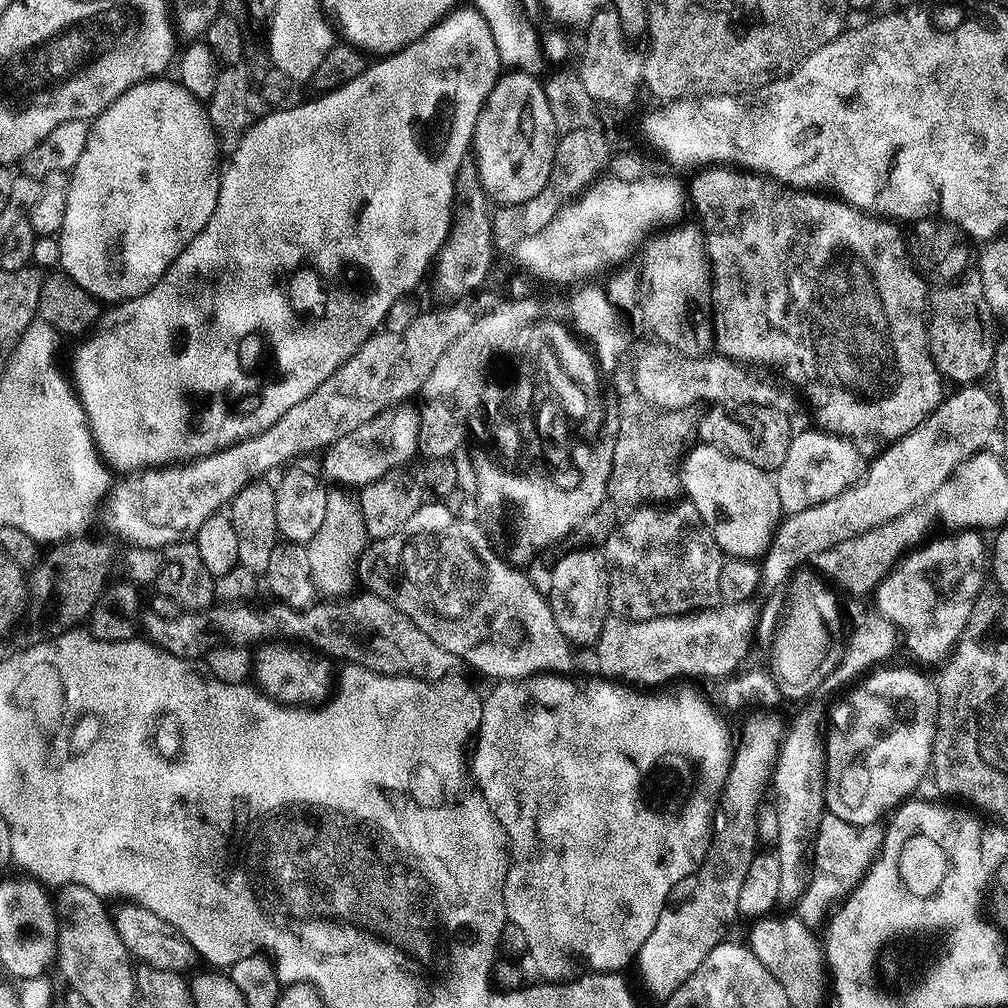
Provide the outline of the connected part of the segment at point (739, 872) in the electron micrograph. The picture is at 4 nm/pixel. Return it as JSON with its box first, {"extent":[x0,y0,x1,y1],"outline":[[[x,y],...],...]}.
{"extent":[638,772,764,1002],"outline":[[[729,772],[722,793],[724,829],[721,832],[719,829],[714,842],[709,843],[707,853],[694,873],[696,885],[681,904],[665,907],[658,918],[658,926],[654,926],[654,934],[650,934],[642,946],[638,976],[657,1002],[668,1000],[674,990],[702,966],[706,954],[725,939],[728,923],[737,919],[738,894],[746,879],[746,870],[750,870],[750,862],[758,854],[756,819],[761,804],[756,800],[756,792],[764,792],[756,776],[744,780],[744,772]]]}

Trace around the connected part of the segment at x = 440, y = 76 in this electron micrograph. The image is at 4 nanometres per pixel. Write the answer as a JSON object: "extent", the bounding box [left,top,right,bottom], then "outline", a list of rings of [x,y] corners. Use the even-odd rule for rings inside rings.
{"extent":[70,6,501,474],"outline":[[[457,6],[448,15],[442,17],[422,38],[410,42],[410,46],[406,46],[401,52],[396,52],[392,56],[386,56],[369,63],[365,67],[364,72],[358,74],[352,81],[346,81],[340,88],[317,95],[317,100],[308,100],[305,104],[294,105],[293,108],[284,106],[279,110],[269,111],[272,113],[269,116],[262,117],[257,124],[256,121],[249,123],[248,128],[244,131],[244,137],[238,141],[235,148],[231,149],[230,156],[232,156],[232,161],[229,164],[227,161],[220,177],[218,206],[214,206],[214,214],[210,214],[210,222],[206,222],[206,226],[200,231],[198,238],[194,238],[194,242],[190,242],[190,246],[186,246],[186,250],[182,250],[182,254],[178,254],[178,258],[174,258],[174,262],[166,270],[166,274],[162,274],[159,282],[146,294],[135,296],[129,300],[119,301],[115,306],[109,307],[112,309],[109,312],[107,309],[95,321],[90,334],[85,335],[81,339],[85,340],[77,346],[76,353],[72,356],[70,384],[80,399],[84,418],[88,421],[88,428],[92,431],[92,441],[95,442],[96,451],[100,453],[100,458],[104,461],[105,465],[117,473],[119,473],[118,471],[124,472],[120,474],[140,474],[145,470],[161,470],[169,466],[179,466],[185,462],[200,460],[204,456],[220,452],[222,449],[234,446],[238,442],[249,440],[252,436],[257,436],[266,430],[270,430],[270,426],[274,426],[274,422],[278,422],[278,418],[282,418],[282,414],[286,414],[286,410],[290,410],[290,406],[298,406],[298,402],[302,402],[307,396],[314,394],[314,390],[318,390],[318,386],[322,386],[322,382],[326,382],[326,378],[330,378],[330,374],[334,374],[334,370],[338,370],[338,366],[342,366],[342,362],[349,360],[374,335],[377,329],[383,325],[380,323],[387,318],[388,311],[399,302],[400,296],[414,291],[416,283],[427,272],[429,275],[430,265],[435,261],[438,250],[442,246],[444,239],[447,238],[448,231],[452,225],[452,199],[454,198],[456,171],[462,161],[469,155],[472,146],[472,135],[478,122],[478,114],[482,110],[490,90],[494,90],[496,81],[500,79],[501,75],[500,55],[496,49],[494,37],[490,32],[490,26],[487,25],[486,20],[477,8],[473,6],[467,6],[467,8]]]}

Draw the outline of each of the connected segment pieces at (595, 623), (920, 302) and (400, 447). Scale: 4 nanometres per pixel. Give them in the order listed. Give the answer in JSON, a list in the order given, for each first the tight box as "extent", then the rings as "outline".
[{"extent":[546,550,610,646],"outline":[[[584,550],[588,552],[568,552],[556,565],[552,568],[552,581],[546,587],[546,599],[550,610],[554,614],[554,622],[558,622],[558,630],[562,630],[562,634],[568,643],[573,646],[579,644],[595,645],[597,638],[602,634],[602,626],[604,621],[609,619],[610,609],[608,606],[608,577],[606,575],[605,565],[602,563],[601,557],[592,553],[592,550]]]},{"extent":[690,166,946,458],"outline":[[[712,166],[697,172],[700,173],[693,178],[692,188],[690,184],[690,204],[700,211],[699,219],[707,241],[707,257],[711,269],[710,298],[712,296],[710,323],[714,329],[714,344],[719,355],[737,362],[753,360],[756,364],[773,364],[776,368],[784,368],[785,378],[804,395],[804,400],[816,419],[815,427],[849,440],[865,458],[875,457],[888,445],[913,432],[945,399],[946,384],[928,349],[926,305],[930,288],[913,265],[905,233],[903,236],[895,223],[888,228],[876,228],[876,224],[868,224],[869,213],[853,208],[851,204],[843,203],[831,195],[789,188],[755,172],[733,170],[728,166]]]},{"extent":[323,402,421,486],"outline":[[[404,402],[390,408],[366,422],[366,426],[358,426],[358,430],[346,434],[337,444],[331,445],[323,453],[325,474],[332,480],[338,480],[342,486],[363,486],[404,466],[415,452],[417,454],[420,443],[421,409],[412,406]]]}]

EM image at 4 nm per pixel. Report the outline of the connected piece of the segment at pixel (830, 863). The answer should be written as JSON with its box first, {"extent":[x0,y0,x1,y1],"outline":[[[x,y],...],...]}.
{"extent":[796,812,884,929],"outline":[[[831,812],[822,815],[814,840],[812,875],[807,889],[796,905],[796,914],[807,928],[819,929],[818,926],[822,926],[831,912],[860,884],[879,855],[880,847],[884,843],[884,829],[878,822],[857,825],[844,822]]]}

